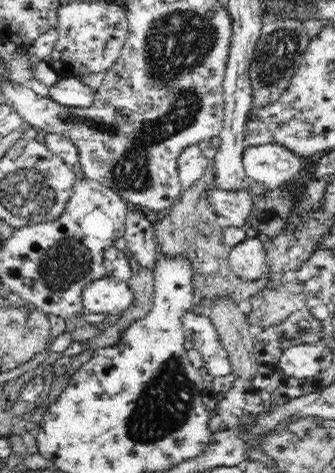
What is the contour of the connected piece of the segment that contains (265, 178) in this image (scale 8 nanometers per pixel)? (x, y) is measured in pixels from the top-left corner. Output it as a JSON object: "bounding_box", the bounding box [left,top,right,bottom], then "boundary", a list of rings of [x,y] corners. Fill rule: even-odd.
{"bounding_box":[243,141,318,191],"boundary":[[[274,141],[269,144],[246,147],[243,155],[244,172],[247,178],[253,178],[263,188],[271,191],[291,182],[294,178],[305,176],[317,164],[316,159],[318,157],[313,154],[295,154],[295,151]]]}

